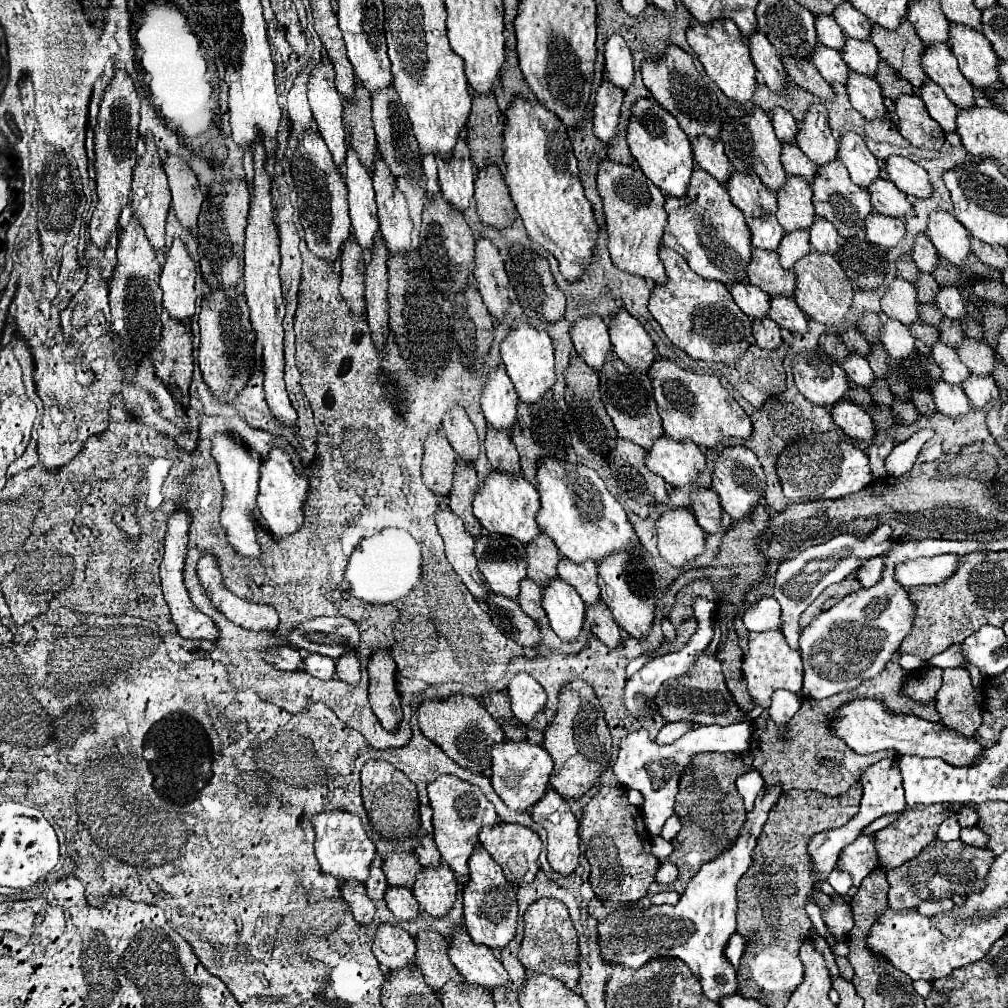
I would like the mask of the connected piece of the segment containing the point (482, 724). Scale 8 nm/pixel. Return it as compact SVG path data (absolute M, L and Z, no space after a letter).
M453 694L441 700L439 698L423 700L421 706L417 708L417 720L421 732L459 766L483 772L487 776L491 774L491 746L503 742L505 734L477 698L467 694Z

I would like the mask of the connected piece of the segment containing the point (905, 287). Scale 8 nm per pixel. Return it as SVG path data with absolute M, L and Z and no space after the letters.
M895 278L885 296L881 296L881 310L903 324L915 322L917 316L917 292L911 282L903 278Z

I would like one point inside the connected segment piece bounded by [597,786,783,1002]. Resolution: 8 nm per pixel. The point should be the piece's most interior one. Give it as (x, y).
(695, 929)

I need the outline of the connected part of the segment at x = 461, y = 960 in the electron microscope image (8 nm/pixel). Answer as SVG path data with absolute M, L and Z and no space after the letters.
M463 926L455 928L449 942L449 958L471 984L481 984L483 988L503 986L507 982L507 972L495 952L485 944L473 944Z

